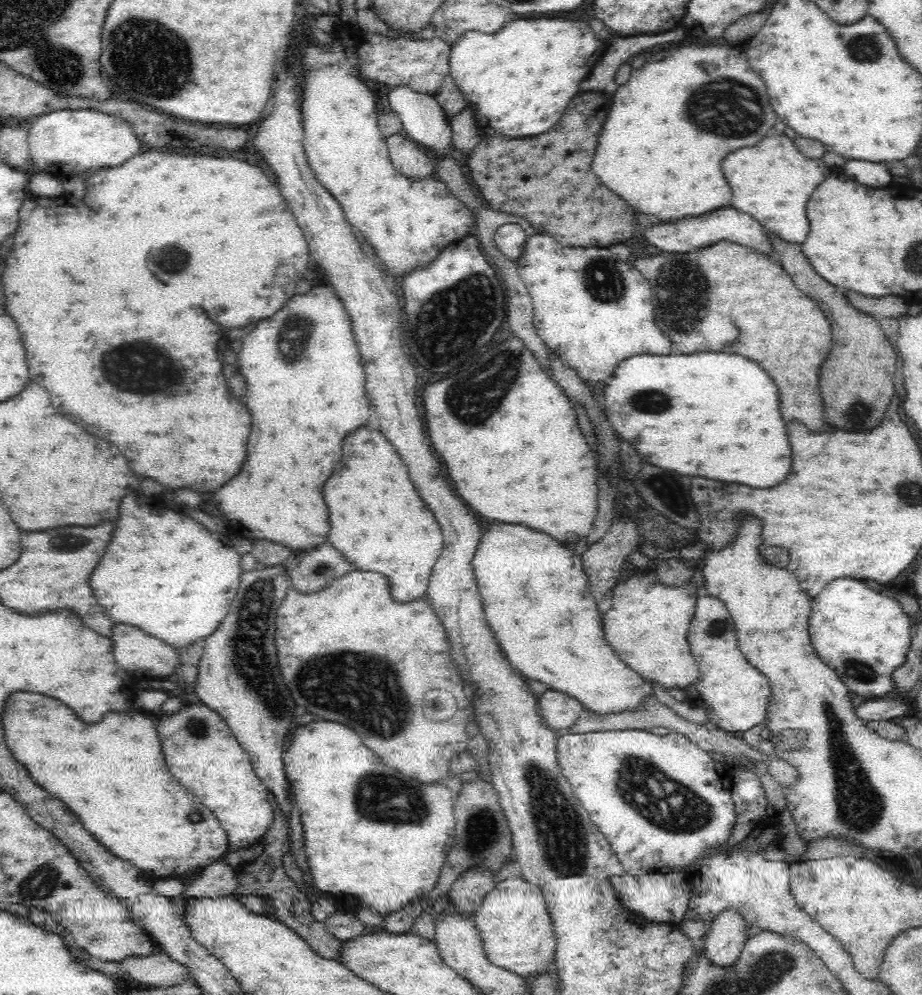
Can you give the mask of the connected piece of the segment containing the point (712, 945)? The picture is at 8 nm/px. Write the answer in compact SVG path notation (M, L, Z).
M725 910L708 923L704 955L716 967L735 965L748 937L744 918L736 911Z

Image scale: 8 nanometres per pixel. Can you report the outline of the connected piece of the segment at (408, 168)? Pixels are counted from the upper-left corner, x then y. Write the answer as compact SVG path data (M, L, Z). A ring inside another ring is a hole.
M403 133L393 134L386 139L391 163L398 173L414 181L434 176L434 161L412 139Z

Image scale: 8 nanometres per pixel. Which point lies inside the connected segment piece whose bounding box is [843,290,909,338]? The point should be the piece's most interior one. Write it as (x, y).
(887, 310)

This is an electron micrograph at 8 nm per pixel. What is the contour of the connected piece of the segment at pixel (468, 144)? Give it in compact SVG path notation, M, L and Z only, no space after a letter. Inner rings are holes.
M466 108L450 120L453 136L453 149L463 154L470 154L473 148L484 138L476 126L474 108Z

